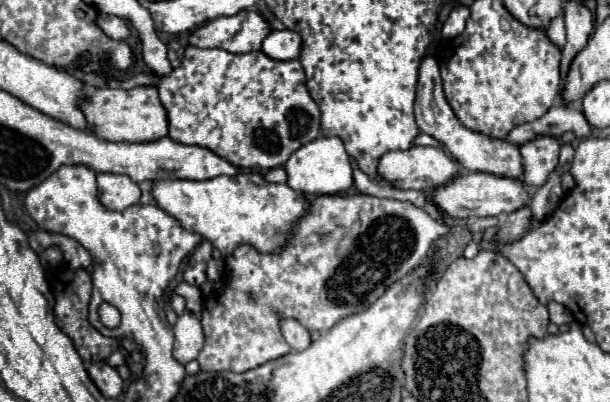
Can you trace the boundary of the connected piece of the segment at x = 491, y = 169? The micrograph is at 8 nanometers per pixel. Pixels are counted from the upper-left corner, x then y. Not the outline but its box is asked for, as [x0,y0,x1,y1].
[414,57,522,177]

